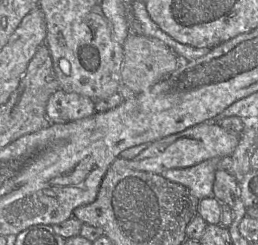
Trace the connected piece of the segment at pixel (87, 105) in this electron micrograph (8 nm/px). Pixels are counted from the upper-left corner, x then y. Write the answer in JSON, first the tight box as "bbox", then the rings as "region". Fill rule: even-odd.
{"bbox":[46,90,96,124],"region":[[[57,90],[46,105],[46,116],[51,123],[61,124],[86,118],[96,113],[95,101],[89,97]]]}

